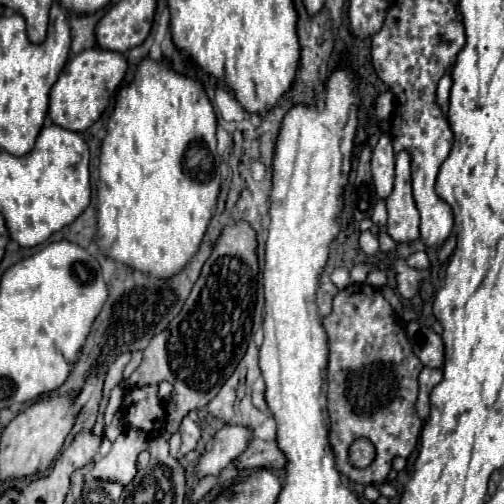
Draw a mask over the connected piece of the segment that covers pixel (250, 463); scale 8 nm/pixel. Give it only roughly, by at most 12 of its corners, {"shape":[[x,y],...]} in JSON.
{"shape":[[251,438],[237,468],[285,470],[287,458],[275,440]]}

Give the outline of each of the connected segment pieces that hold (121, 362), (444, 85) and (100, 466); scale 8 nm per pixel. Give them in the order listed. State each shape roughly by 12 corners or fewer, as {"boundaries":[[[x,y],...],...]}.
{"boundaries":[[[131,352],[119,356],[107,370],[103,400],[105,410],[109,392],[123,380],[123,370],[131,360]],[[445,74],[437,86],[437,102],[449,104],[451,76]],[[145,432],[121,434],[95,462],[93,478],[127,486],[147,450]]]}

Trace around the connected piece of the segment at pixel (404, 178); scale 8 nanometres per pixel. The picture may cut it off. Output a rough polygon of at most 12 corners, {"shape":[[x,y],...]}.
{"shape":[[409,154],[395,156],[387,198],[387,232],[397,242],[419,238]]}

